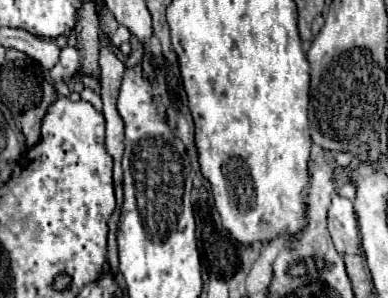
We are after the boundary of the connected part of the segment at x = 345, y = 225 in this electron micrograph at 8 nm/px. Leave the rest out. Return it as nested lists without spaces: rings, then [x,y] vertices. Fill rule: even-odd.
[[[339,195],[333,197],[329,209],[329,233],[335,243],[335,249],[341,255],[361,251],[359,227],[357,227],[353,203],[349,199],[343,199]]]

